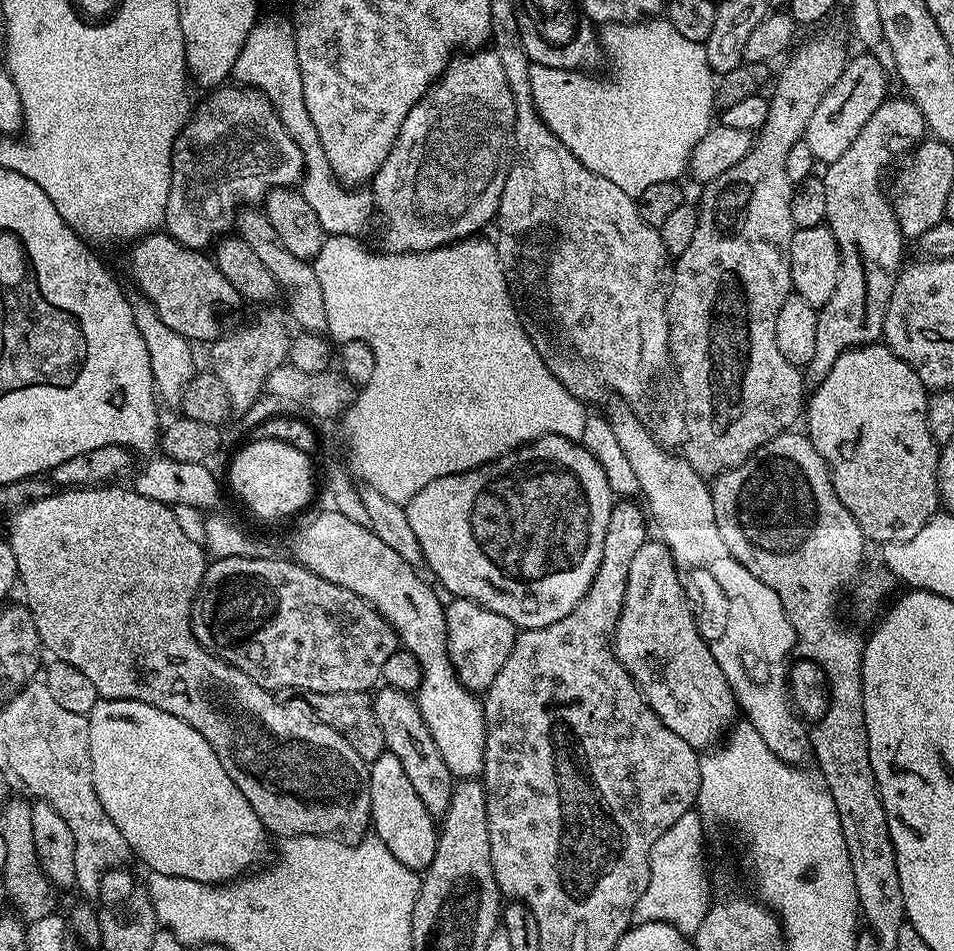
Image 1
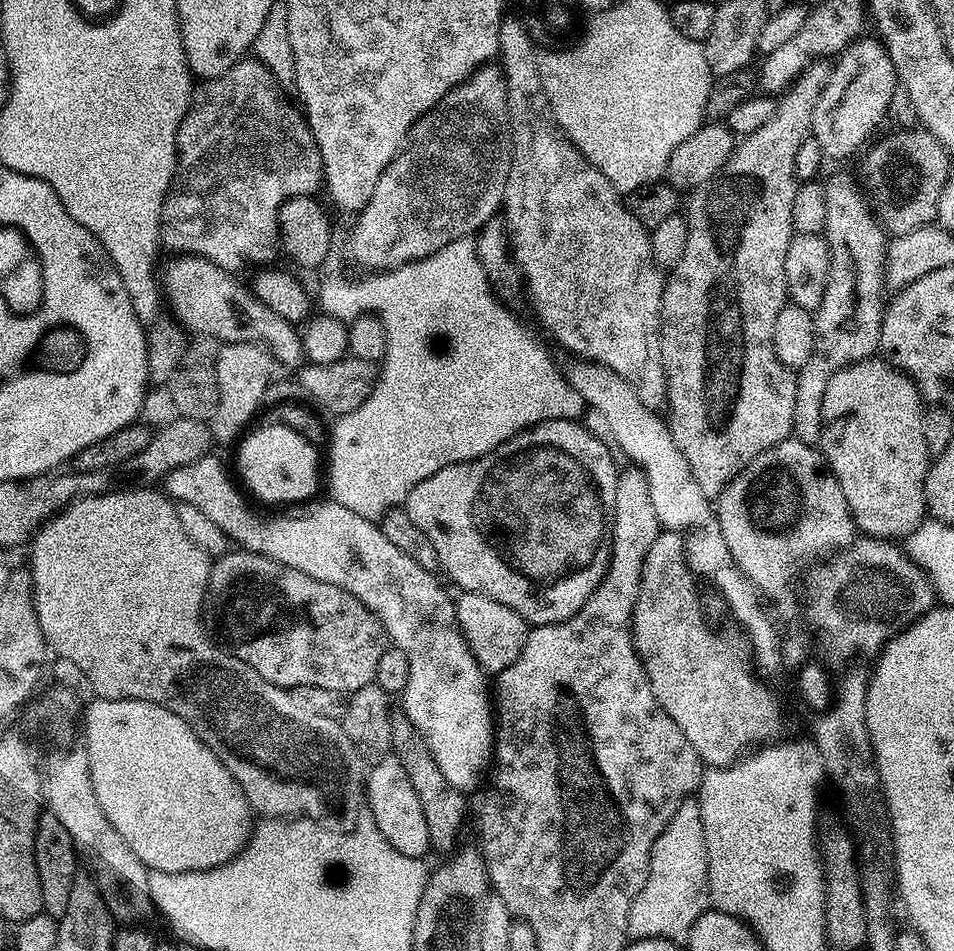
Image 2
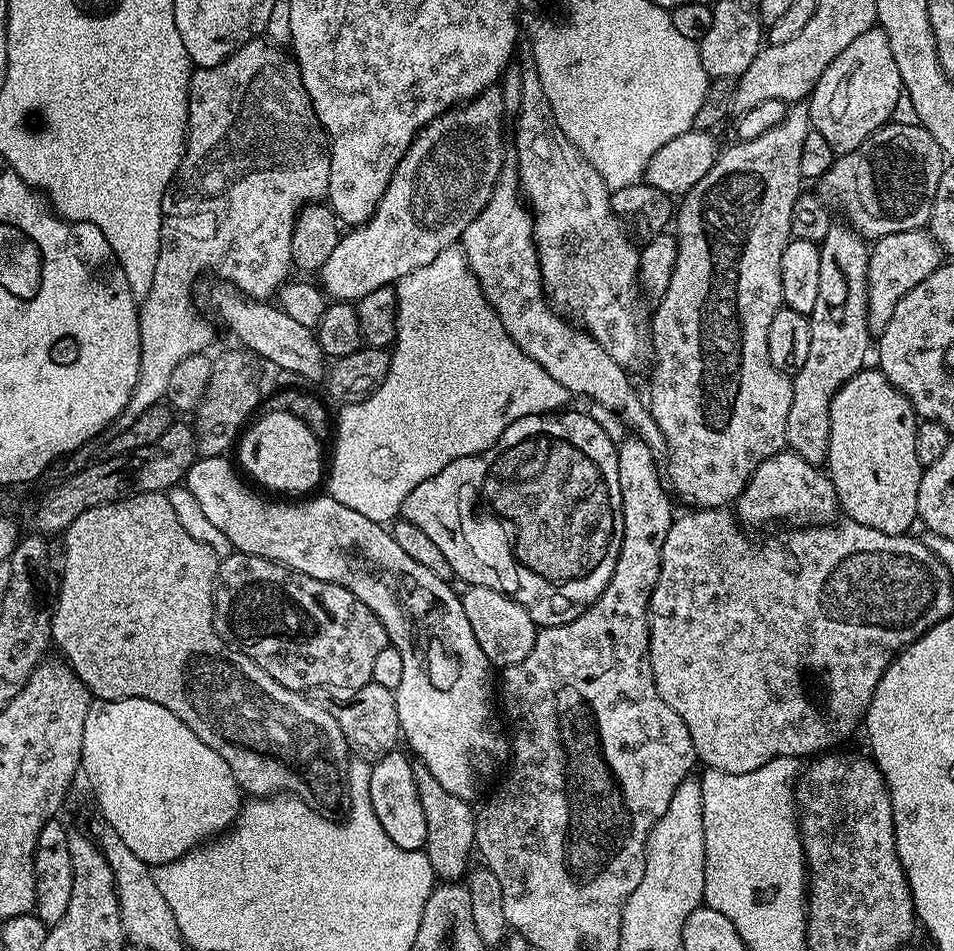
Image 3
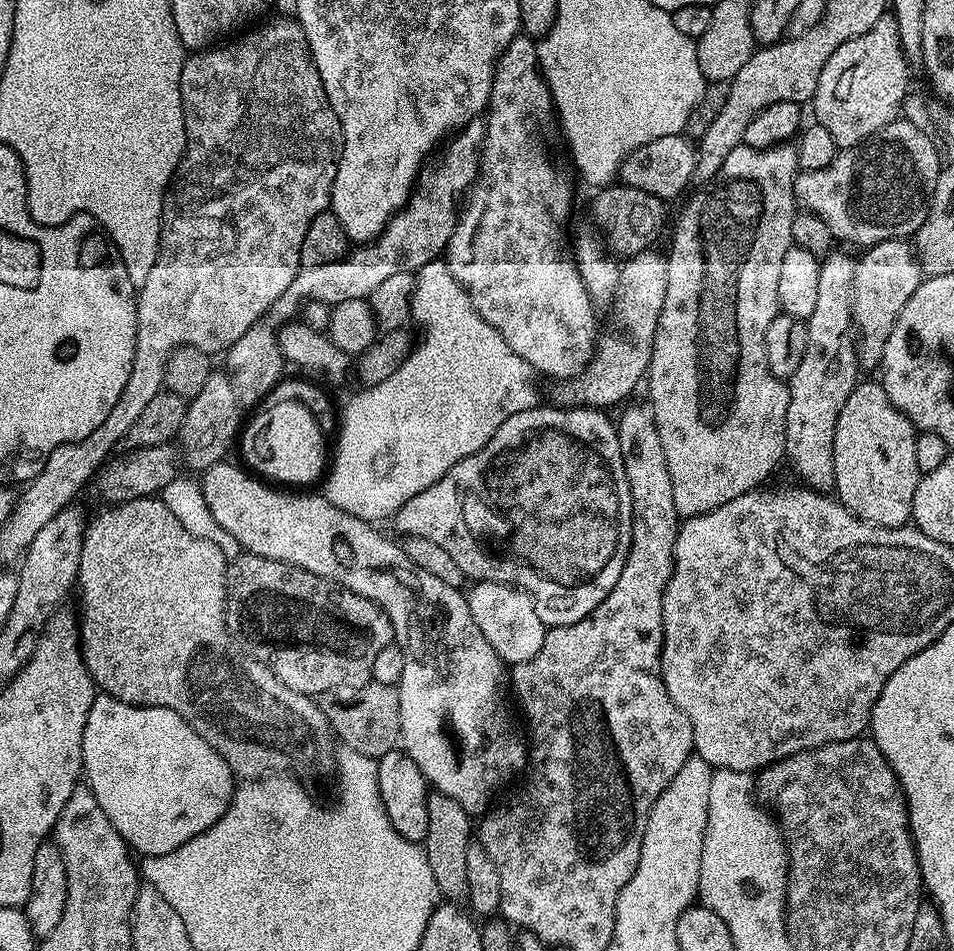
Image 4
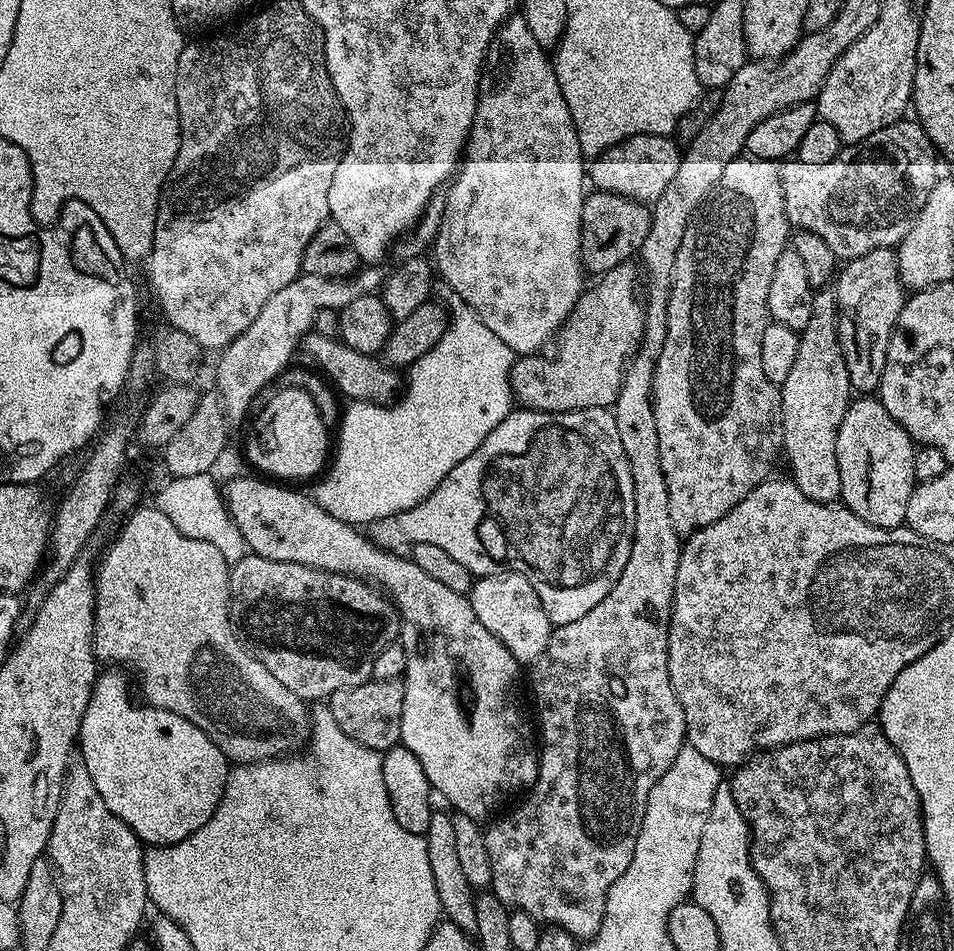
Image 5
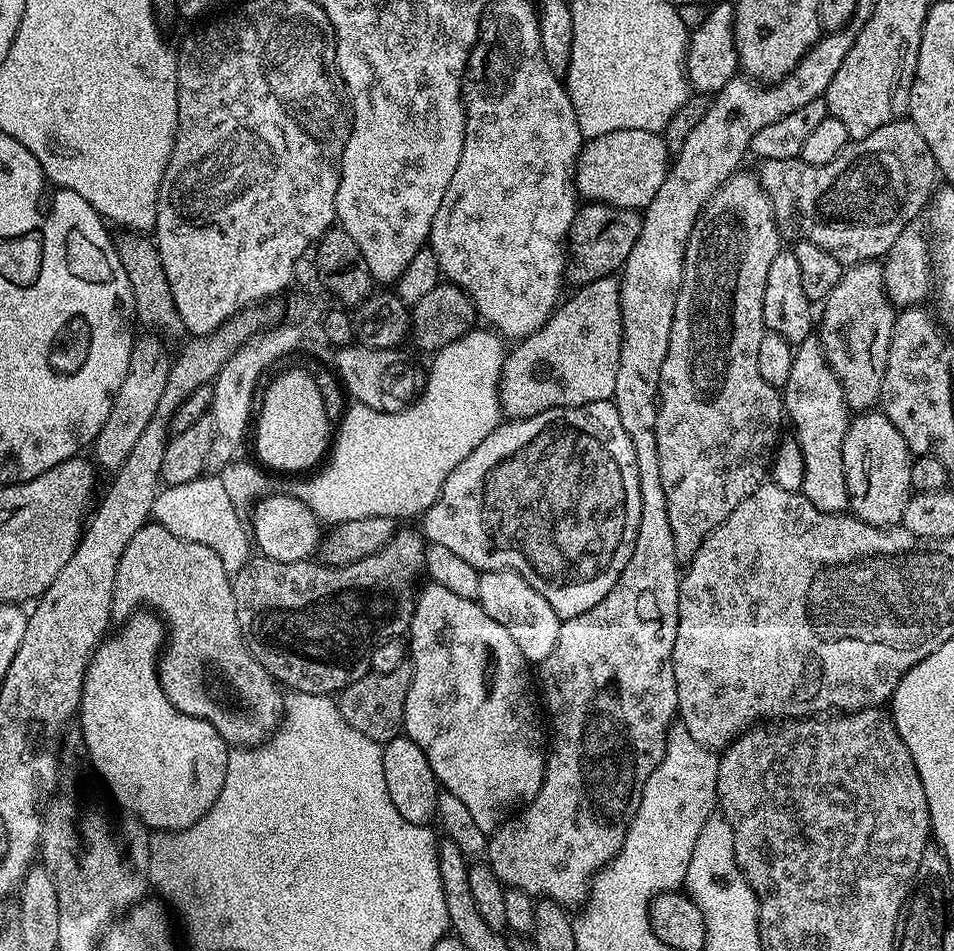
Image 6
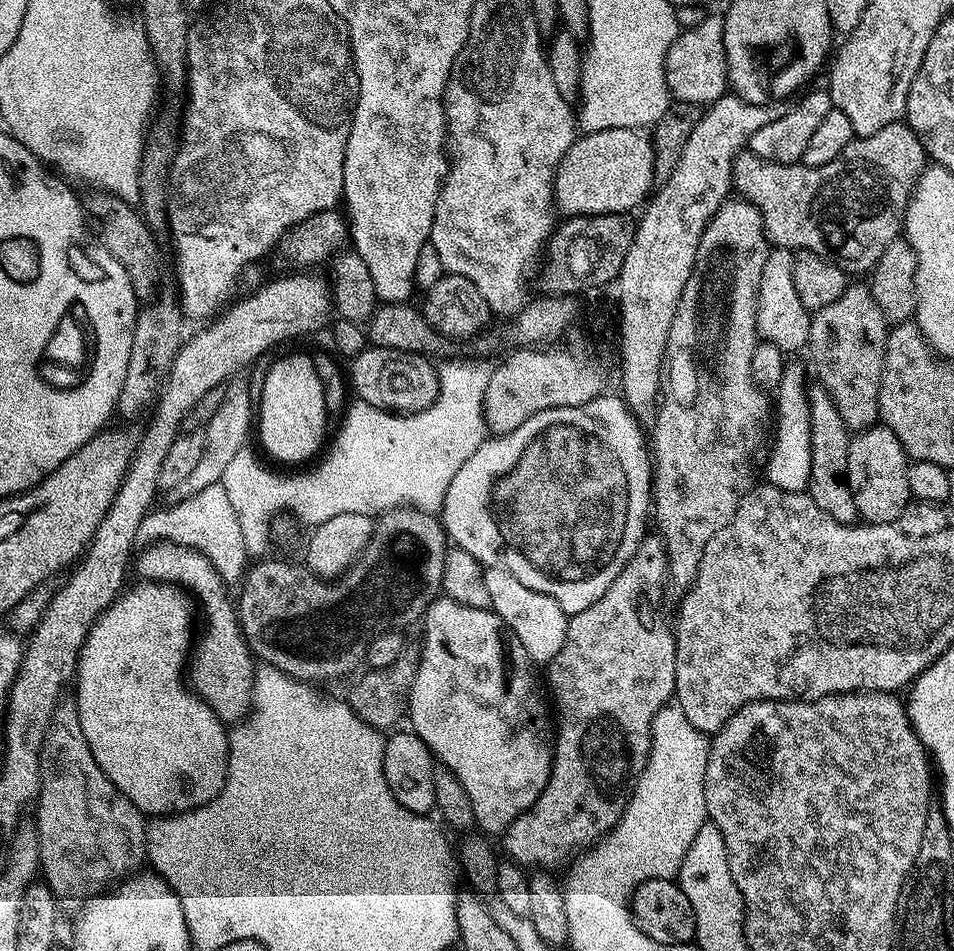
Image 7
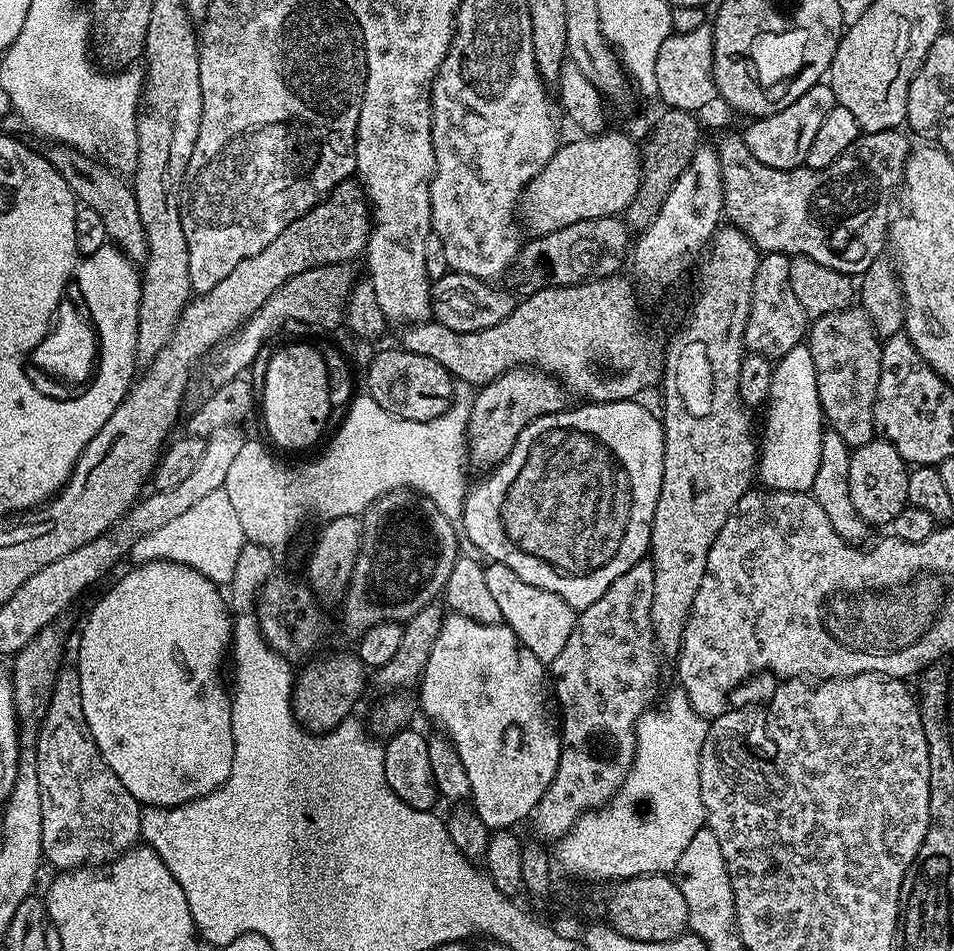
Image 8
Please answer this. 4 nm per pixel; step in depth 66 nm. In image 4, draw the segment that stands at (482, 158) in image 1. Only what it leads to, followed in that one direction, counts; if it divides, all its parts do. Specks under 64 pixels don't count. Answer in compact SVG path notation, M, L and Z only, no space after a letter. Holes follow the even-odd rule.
M477 118L464 125L443 145L444 153L440 157L437 155L431 163L421 168L412 195L403 208L385 224L384 231L375 240L353 247L334 262L300 269L294 282L286 286L278 302L274 302L274 306L268 309L267 322L246 330L246 334L242 334L242 338L238 338L238 342L234 342L226 353L227 371L236 391L236 399L241 405L247 406L255 400L263 401L271 388L282 379L283 372L280 371L286 368L286 361L280 354L277 329L272 329L268 322L275 326L289 323L308 300L321 300L328 305L350 302L350 298L367 300L385 278L391 278L399 272L415 274L443 253L456 225L458 201L476 183L480 170L480 150L483 147L484 120Z

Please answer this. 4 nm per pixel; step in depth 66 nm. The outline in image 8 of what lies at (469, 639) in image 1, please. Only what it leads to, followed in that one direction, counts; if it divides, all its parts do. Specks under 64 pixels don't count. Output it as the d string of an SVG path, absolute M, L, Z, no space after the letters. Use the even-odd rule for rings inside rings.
M489 563L485 567L486 587L490 590L490 598L494 598L499 619L508 625L520 642L538 659L551 662L562 654L562 646L566 646L566 638L576 629L577 609L571 608L558 594L550 590L542 590L538 586L530 586L510 566Z

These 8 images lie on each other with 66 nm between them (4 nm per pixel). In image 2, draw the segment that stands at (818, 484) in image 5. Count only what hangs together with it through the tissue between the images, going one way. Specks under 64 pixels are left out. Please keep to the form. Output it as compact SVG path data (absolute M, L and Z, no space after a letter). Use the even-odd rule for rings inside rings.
M840 172L822 184L826 194L826 226L822 235L830 250L830 274L826 294L822 294L822 302L814 313L814 350L806 366L796 372L792 436L804 444L815 445L824 429L822 394L826 394L830 378L846 366L875 357L880 347L886 307L884 259L888 240L866 199L865 189L853 176Z

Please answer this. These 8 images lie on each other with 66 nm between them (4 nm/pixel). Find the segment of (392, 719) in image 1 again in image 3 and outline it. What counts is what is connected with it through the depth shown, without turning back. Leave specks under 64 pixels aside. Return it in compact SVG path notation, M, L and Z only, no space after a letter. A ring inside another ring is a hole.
M419 762L413 763L414 786L418 786L418 798L426 814L426 842L422 851L430 858L437 881L460 882L469 871L468 855L473 855L476 846L476 812L469 801L450 794L434 779L434 774Z

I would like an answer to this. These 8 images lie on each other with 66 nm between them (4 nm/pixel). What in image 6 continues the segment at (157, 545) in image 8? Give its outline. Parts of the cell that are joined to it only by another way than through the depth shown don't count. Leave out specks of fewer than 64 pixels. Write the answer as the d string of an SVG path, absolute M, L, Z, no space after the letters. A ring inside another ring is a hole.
M205 474L190 482L163 487L152 507L153 521L184 541L209 546L218 554L226 572L233 576L251 559L252 540L240 518L241 513L230 501L223 477Z

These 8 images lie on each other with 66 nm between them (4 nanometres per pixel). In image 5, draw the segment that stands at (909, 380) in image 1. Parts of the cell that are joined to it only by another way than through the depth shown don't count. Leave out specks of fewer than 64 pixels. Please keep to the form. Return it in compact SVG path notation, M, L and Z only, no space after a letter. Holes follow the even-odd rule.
M856 398L851 401L842 418L842 426L836 431L836 453L838 454L838 478L842 478L840 487L840 500L843 507L848 508L858 518L868 520L870 526L879 528L898 528L904 524L906 506L910 502L910 494L918 481L914 478L914 458L917 445L886 414L886 406L882 406L879 398Z

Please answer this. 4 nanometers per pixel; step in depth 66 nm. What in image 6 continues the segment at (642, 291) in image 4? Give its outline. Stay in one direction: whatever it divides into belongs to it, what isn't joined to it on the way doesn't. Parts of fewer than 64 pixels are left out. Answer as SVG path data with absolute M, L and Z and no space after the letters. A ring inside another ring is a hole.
M615 275L598 278L589 284L579 285L572 297L565 299L553 312L551 318L543 324L537 332L524 337L523 340L513 343L507 349L500 375L500 411L508 420L529 420L531 416L542 414L551 408L581 408L590 402L611 400L614 394L614 382L618 379L618 358L622 350L624 335L622 334L622 314L620 313L620 281Z

